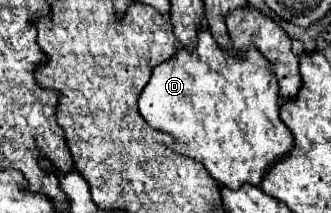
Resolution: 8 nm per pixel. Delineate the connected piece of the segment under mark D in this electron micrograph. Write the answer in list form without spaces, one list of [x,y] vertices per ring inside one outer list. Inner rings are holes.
[[[202,29],[198,33],[196,53],[188,49],[178,49],[172,61],[156,67],[148,85],[144,87],[140,99],[140,115],[152,129],[160,129],[174,137],[170,145],[174,153],[200,161],[210,177],[214,177],[222,187],[240,189],[242,185],[260,185],[268,167],[292,151],[294,135],[280,119],[280,99],[278,99],[278,81],[260,51],[256,47],[248,49],[244,57],[234,57],[226,51],[220,51],[210,31]]]

